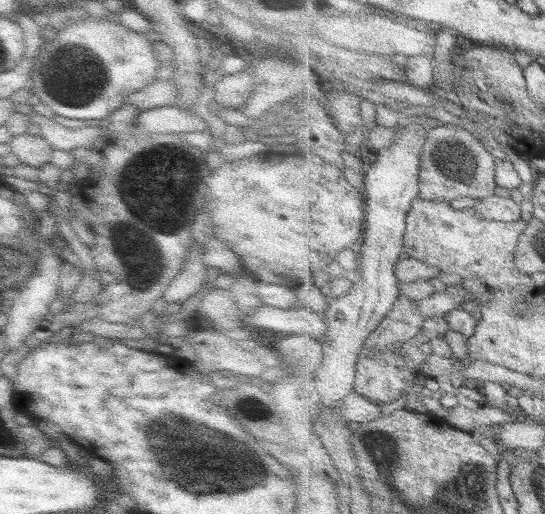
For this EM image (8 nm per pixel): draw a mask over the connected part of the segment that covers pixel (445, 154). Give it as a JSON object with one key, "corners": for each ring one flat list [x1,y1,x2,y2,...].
{"corners":[[441,124,429,132,421,155,421,198,451,202,457,198,484,199,495,195,499,160,463,124]]}

